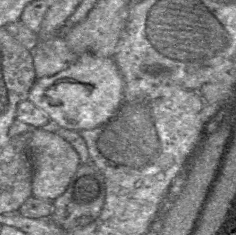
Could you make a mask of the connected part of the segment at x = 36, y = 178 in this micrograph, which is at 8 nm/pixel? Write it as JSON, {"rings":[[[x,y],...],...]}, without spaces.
{"rings":[[[43,128],[31,132],[29,151],[33,163],[32,196],[53,203],[65,192],[80,166],[79,155],[67,140]]]}

